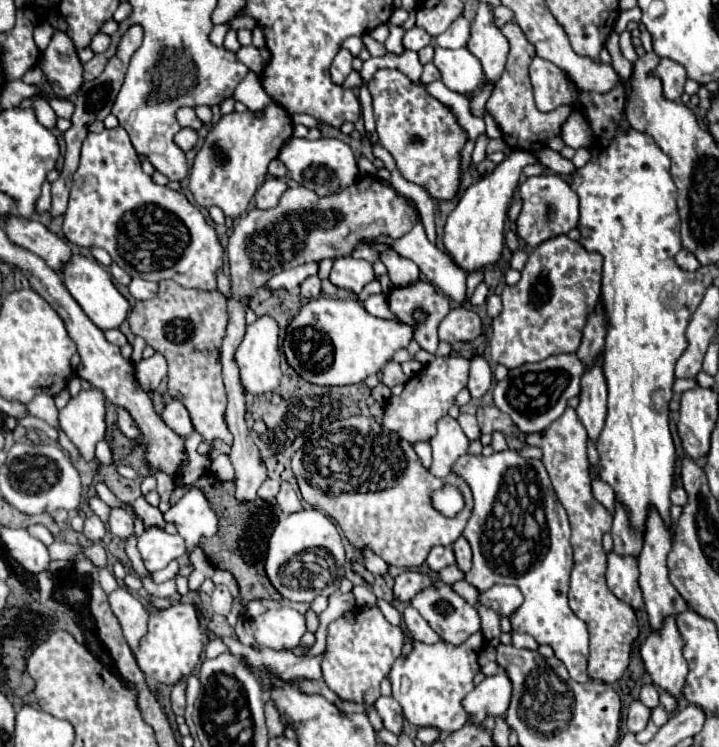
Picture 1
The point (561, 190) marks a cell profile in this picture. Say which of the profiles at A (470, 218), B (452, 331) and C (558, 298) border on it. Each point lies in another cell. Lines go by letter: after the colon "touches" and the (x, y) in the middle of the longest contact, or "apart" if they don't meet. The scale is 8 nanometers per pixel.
A: touches (517, 186)
B: apart
C: touches (548, 238)

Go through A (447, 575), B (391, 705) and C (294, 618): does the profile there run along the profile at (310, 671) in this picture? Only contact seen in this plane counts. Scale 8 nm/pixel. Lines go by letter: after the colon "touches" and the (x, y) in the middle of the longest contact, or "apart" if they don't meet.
A: apart
B: apart
C: touches (272, 648)

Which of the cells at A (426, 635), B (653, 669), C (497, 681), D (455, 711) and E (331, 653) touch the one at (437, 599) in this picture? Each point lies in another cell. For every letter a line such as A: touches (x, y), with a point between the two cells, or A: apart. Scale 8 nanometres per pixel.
A: touches (426, 621)
B: apart
C: apart
D: touches (463, 642)
E: apart

